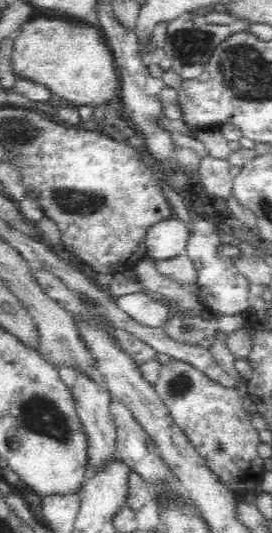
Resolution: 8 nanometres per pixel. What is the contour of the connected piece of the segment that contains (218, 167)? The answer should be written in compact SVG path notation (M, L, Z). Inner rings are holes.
M209 155L200 159L197 172L201 178L203 189L210 197L229 201L233 196L232 181L234 176L230 174L230 166L229 160L215 159Z

